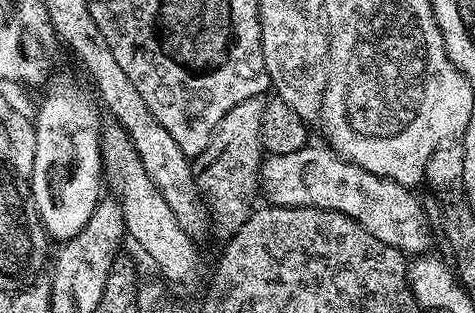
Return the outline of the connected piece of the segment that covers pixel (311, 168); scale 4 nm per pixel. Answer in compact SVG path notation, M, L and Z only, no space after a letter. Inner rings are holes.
M309 143L305 148L291 152L291 154L268 154L262 160L259 172L259 189L262 194L269 196L269 205L295 205L315 207L316 209L330 209L336 213L347 215L357 221L375 239L387 243L391 247L401 250L406 255L421 255L426 252L429 245L429 232L431 226L425 217L422 198L416 197L414 190L408 185L400 185L391 179L383 179L379 175L371 175L371 171L363 171L355 163L337 156L332 149Z

